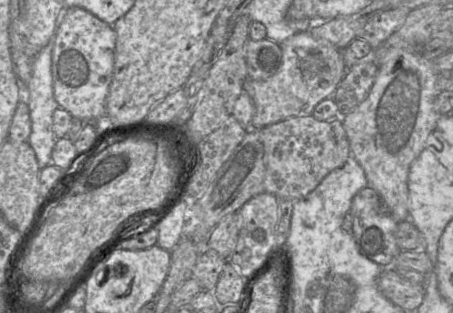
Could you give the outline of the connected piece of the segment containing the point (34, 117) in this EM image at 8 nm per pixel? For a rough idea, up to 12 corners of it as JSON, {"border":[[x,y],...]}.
{"border":[[52,49],[34,57],[22,85],[31,119],[28,143],[40,169],[53,164]]}

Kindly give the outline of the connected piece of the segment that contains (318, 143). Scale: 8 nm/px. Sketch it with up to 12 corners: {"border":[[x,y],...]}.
{"border":[[340,116],[262,128],[264,191],[303,199],[351,154]]}

